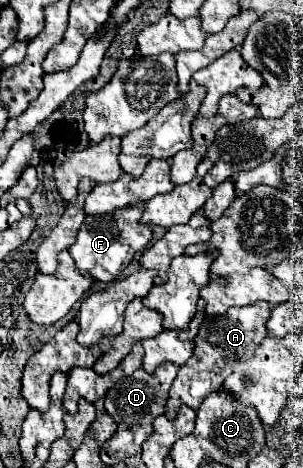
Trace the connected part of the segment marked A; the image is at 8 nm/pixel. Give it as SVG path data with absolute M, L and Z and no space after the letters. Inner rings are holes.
M261 301L261 305L245 305L245 307L231 307L227 311L227 315L223 317L215 317L209 319L211 323L205 323L201 329L197 339L195 339L195 351L193 357L179 369L171 391L169 391L169 399L165 403L165 417L167 419L175 419L177 411L181 405L187 405L191 409L199 409L201 401L219 391L223 381L233 373L233 365L237 361L247 361L253 357L255 349L259 347L259 343L267 337L267 329L265 323L269 319L271 307L269 303Z

